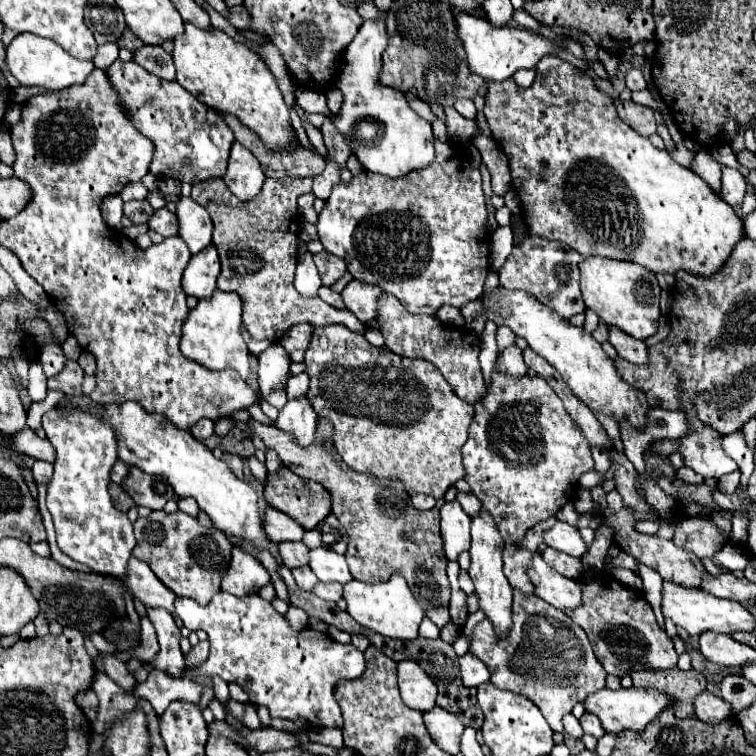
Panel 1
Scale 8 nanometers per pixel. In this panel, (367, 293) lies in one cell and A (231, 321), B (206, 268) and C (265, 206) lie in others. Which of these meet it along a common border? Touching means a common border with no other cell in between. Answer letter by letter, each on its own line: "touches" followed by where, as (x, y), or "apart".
A: apart
B: apart
C: touches (356, 317)

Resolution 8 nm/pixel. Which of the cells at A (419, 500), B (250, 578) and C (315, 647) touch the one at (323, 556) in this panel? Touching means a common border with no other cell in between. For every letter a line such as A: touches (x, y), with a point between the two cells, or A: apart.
A: apart
B: apart
C: apart

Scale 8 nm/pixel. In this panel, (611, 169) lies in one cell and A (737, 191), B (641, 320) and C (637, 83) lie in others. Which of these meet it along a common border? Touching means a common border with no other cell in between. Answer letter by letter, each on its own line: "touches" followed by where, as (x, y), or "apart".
A: touches (726, 201)
B: touches (623, 260)
C: apart

